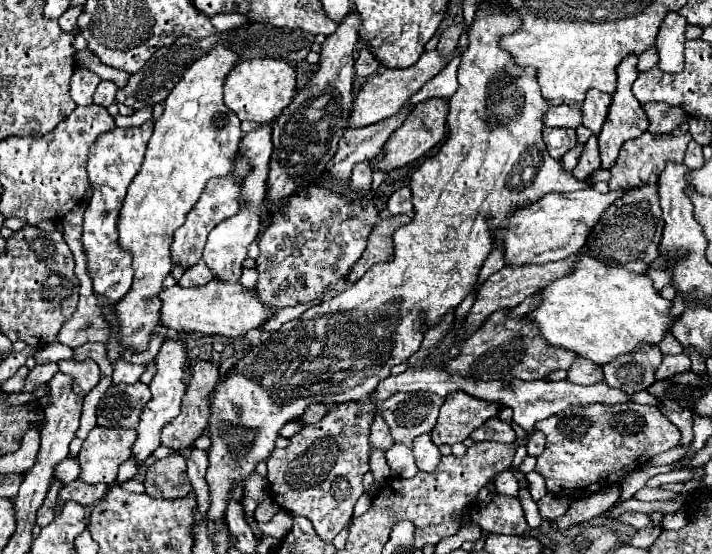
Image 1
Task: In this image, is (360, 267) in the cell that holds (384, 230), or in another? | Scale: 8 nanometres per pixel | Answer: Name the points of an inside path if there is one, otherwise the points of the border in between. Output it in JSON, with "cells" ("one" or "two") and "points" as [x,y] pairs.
{"cells":"one","points":[[371,246]]}

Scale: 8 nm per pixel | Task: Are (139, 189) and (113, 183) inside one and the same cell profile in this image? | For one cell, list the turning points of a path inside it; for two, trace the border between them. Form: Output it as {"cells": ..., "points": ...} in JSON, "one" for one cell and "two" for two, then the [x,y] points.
{"cells":"two","points":[[118,240],[117,222],[120,209],[132,179],[142,168],[148,141],[152,136]]}

